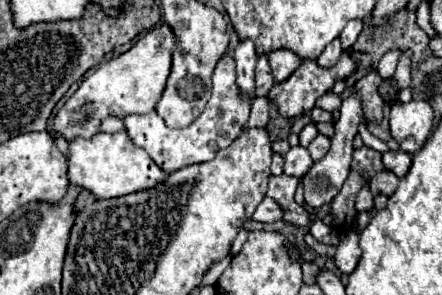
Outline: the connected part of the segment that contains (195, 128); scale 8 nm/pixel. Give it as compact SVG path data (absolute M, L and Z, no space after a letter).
M224 54L218 60L214 74L212 74L212 98L208 100L206 110L190 126L172 130L164 124L164 120L156 112L148 112L148 114L142 114L142 116L126 116L124 126L126 126L128 138L132 140L132 144L144 148L148 152L148 156L166 174L170 174L170 172L180 170L180 168L190 166L190 164L208 162L216 156L218 150L228 148L240 136L244 124L248 122L252 102L254 102L254 98L242 96L240 90L238 90L234 58Z

